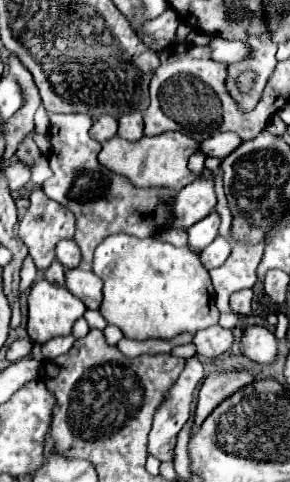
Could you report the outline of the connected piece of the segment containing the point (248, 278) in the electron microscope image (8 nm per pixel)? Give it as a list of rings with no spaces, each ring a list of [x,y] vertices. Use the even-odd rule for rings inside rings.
[[[234,243],[232,253],[224,261],[224,265],[210,271],[214,289],[216,289],[216,305],[218,305],[220,313],[234,313],[228,307],[228,297],[234,291],[240,291],[244,287],[254,287],[256,267],[262,259],[262,253],[264,253],[264,243],[260,243],[260,245]]]

